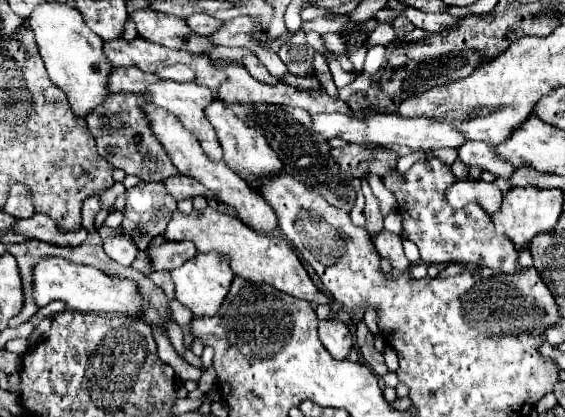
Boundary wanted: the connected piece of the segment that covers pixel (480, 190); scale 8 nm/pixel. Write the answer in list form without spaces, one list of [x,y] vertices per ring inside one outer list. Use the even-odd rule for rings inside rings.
[[[458,180],[454,182],[446,194],[446,202],[456,210],[464,208],[466,204],[478,204],[486,214],[496,214],[502,204],[502,192],[498,190],[496,184],[486,184],[482,180],[470,182],[470,180]]]

